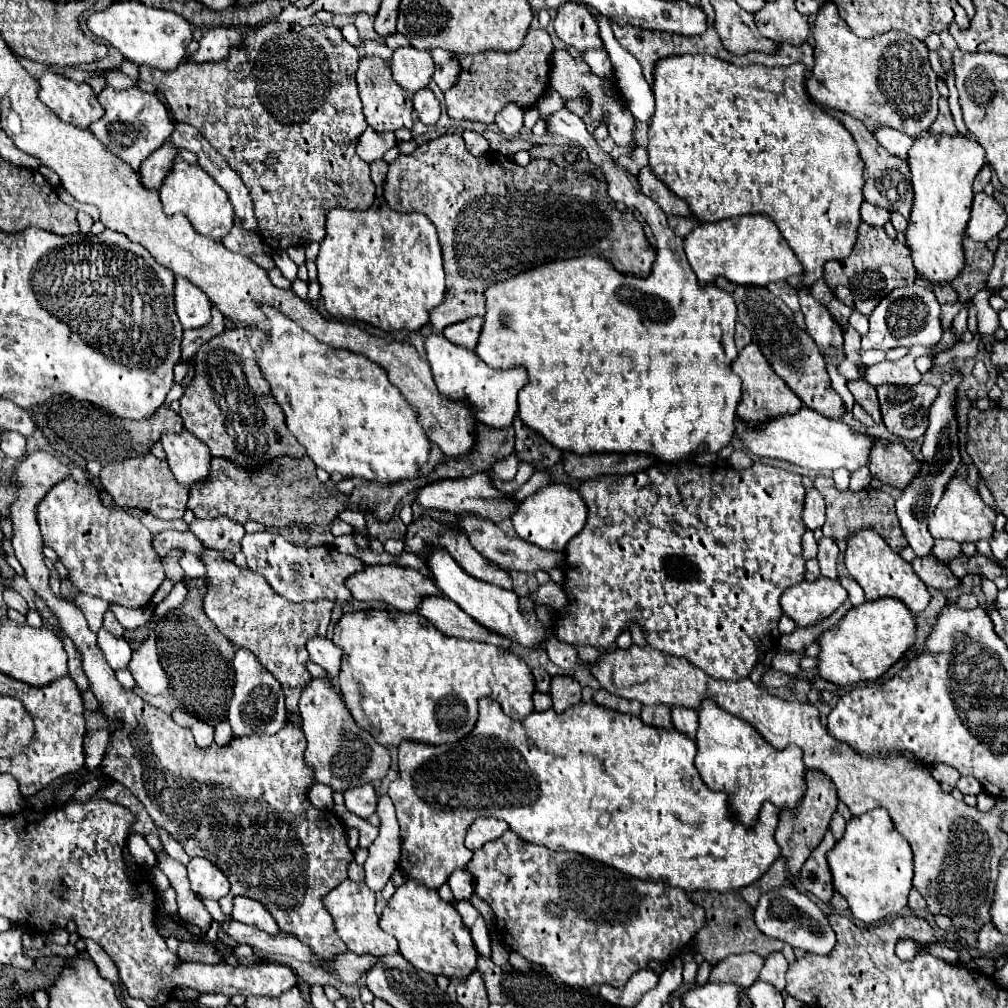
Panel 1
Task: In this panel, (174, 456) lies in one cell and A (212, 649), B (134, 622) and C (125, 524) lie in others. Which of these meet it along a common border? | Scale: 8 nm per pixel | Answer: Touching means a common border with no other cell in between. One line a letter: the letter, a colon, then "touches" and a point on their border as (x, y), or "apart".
A: apart
B: apart
C: apart

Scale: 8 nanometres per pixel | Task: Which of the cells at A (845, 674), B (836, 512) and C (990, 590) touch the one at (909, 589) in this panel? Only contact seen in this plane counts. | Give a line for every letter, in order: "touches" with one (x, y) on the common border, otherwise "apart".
A: touches (896, 599)
B: touches (878, 535)
C: apart

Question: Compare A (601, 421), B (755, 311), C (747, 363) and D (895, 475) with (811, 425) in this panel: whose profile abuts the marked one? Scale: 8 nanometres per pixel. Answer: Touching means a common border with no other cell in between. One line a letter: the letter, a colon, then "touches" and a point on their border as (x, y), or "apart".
A: touches (734, 426)
B: touches (819, 413)
C: touches (768, 420)
D: touches (870, 452)

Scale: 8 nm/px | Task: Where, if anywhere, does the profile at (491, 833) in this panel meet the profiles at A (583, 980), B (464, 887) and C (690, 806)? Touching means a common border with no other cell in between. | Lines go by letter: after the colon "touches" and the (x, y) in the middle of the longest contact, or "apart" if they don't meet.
A: touches (489, 841)
B: apart
C: touches (478, 818)

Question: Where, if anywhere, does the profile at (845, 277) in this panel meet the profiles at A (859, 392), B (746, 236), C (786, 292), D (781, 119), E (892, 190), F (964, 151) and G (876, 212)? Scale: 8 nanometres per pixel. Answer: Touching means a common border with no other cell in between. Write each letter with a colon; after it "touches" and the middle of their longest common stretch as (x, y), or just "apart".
A: apart
B: apart
C: apart
D: touches (843, 257)
E: apart
F: touches (911, 261)
G: touches (871, 224)

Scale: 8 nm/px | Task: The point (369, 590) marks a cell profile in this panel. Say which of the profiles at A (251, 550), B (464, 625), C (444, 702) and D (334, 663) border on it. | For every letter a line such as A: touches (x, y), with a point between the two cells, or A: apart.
A: touches (346, 579)
B: touches (425, 597)
C: touches (405, 611)
D: apart

